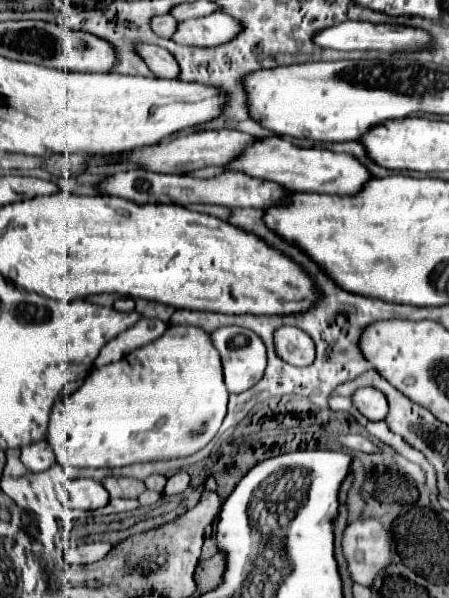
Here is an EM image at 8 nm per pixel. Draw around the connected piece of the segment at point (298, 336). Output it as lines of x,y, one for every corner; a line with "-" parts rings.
280,327
274,331
276,353
290,365
310,365
314,361
314,341
296,327

